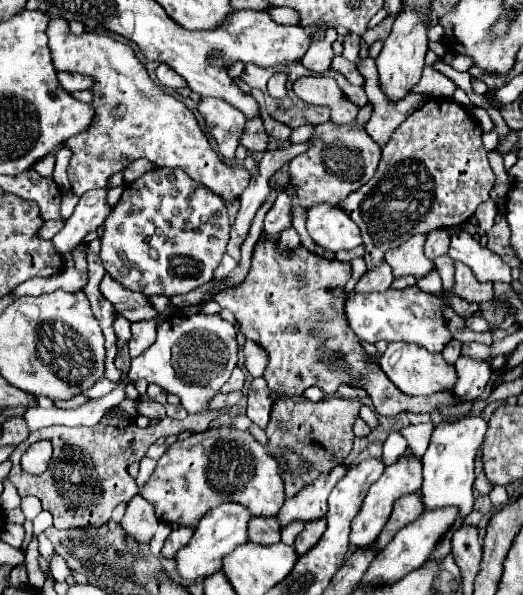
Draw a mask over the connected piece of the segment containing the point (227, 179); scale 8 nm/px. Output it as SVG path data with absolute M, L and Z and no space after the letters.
M51 18L47 36L57 70L73 70L95 80L91 88L95 108L93 124L63 144L73 152L67 168L73 194L83 196L89 190L105 188L109 176L121 172L137 158L147 158L157 168L183 168L193 180L217 192L225 202L239 200L241 192L249 186L251 172L245 166L233 166L217 156L195 114L151 80L129 44L95 32L75 36L67 20L61 18Z

